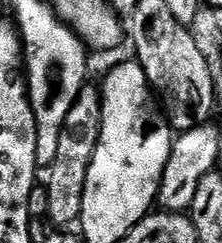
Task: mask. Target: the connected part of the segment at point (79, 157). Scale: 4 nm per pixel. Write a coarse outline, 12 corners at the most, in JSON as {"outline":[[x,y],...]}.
{"outline":[[80,90],[44,180],[47,217],[82,215],[100,142],[102,93]]}

